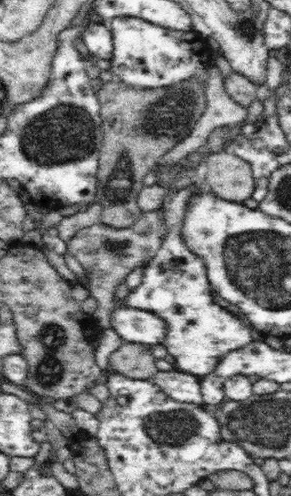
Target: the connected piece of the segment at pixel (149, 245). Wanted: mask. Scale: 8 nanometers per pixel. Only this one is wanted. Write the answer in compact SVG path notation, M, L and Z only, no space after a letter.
M160 209L143 212L142 216L128 228L112 228L106 224L78 229L75 235L67 241L70 255L84 267L88 275L88 291L96 298L98 309L91 317L104 330L110 327L111 314L116 308L113 297L118 284L125 282L134 267L146 268L159 252L161 240L164 238L164 223L161 222Z

